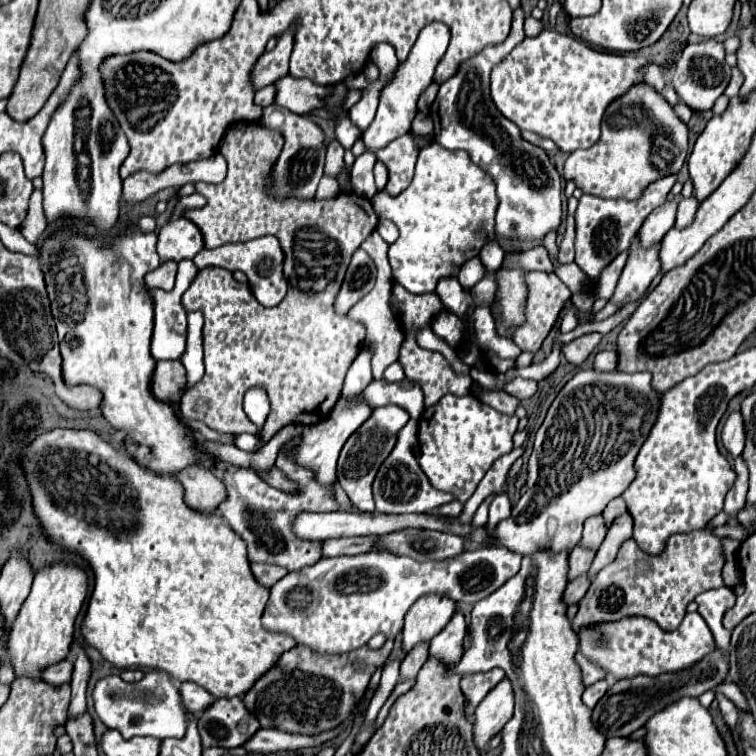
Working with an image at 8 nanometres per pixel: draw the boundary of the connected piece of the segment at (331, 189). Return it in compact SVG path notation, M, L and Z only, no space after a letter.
M324 175L320 185L318 185L318 191L316 191L316 197L318 199L330 199L330 197L336 197L340 193L340 187L338 187L338 181L334 177L328 177Z

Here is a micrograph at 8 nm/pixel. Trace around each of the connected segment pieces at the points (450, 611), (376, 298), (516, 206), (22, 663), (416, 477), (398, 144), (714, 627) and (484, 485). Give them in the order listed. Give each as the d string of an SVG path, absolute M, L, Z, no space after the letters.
M424 595L420 597L404 619L404 631L402 631L402 647L410 651L414 645L422 641L430 641L454 615L456 603L450 597L442 595Z
M372 231L360 245L376 263L378 267L378 279L376 279L376 285L374 289L362 297L348 313L350 319L356 319L360 323L366 325L366 339L370 339L374 343L374 357L372 357L372 373L374 373L374 379L382 379L384 375L384 369L394 363L398 359L398 353L400 353L400 347L402 347L402 339L404 339L404 329L400 325L400 321L392 315L390 311L390 291L392 291L392 285L394 285L394 277L392 277L392 269L390 269L390 263L388 263L388 243L382 241L382 237Z
M518 7L512 15L510 35L504 39L504 43L488 45L464 61L456 75L440 85L430 113L434 119L434 141L446 149L464 149L470 159L496 181L500 197L496 235L512 241L542 241L548 231L558 229L560 225L560 175L548 153L524 141L520 137L520 129L498 113L490 97L490 69L526 37L522 27L524 9Z
M52 563L36 573L32 591L12 623L6 663L12 663L16 675L40 677L42 667L66 659L74 637L74 623L88 595L88 573L74 563Z
M410 419L402 429L402 433L398 433L398 439L390 457L382 463L382 469L388 469L388 481L374 483L374 499L376 499L376 509L380 513L430 513L454 499L452 493L434 489L428 477L424 475L424 471L420 469L418 459L412 453L412 445L418 441L416 433L418 433L418 421Z
M408 133L390 141L386 147L378 149L374 155L388 169L390 179L386 184L386 192L390 195L398 195L400 191L404 191L414 177L414 165L418 159L418 147L412 135Z
M728 587L704 591L696 597L698 613L708 623L708 627L716 639L716 645L724 651L728 651L728 645L730 645L730 631L722 627L722 617L726 613L726 609L730 609L734 605L734 601L736 601L736 595Z
M516 447L512 449L510 453L498 457L494 461L494 465L488 469L488 473L484 475L484 479L480 481L478 489L474 491L474 495L464 503L464 513L460 515L460 521L472 521L472 515L476 513L476 509L480 507L480 503L488 497L488 495L494 495L494 493L500 493L504 487L506 487L506 479L508 479L508 473L510 473L510 467L512 463L522 457L524 453L524 447Z

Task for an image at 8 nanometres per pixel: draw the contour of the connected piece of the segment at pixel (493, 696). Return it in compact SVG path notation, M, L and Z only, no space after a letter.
M508 679L500 681L490 695L484 697L484 701L478 705L474 713L474 743L478 747L478 753L488 753L488 743L494 735L502 731L502 727L512 717L514 709L514 693Z

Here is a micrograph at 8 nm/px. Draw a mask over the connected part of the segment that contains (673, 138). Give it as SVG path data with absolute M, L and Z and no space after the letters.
M636 85L610 105L602 119L602 135L590 149L574 151L562 177L574 181L582 193L604 199L638 199L644 189L668 175L676 175L688 155L688 127L676 117L666 99L650 85Z

